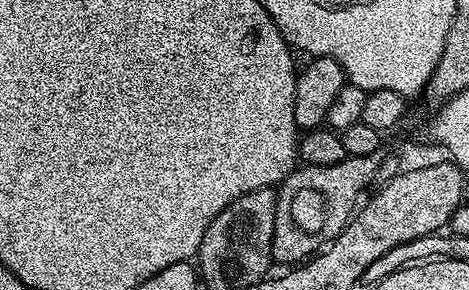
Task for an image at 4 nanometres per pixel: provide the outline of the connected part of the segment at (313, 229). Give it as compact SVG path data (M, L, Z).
M379 153L368 158L346 156L338 164L304 164L293 170L278 187L272 241L273 259L280 264L300 264L321 249L320 242L335 242L356 213L361 201L360 193L375 180L380 170L380 157Z

